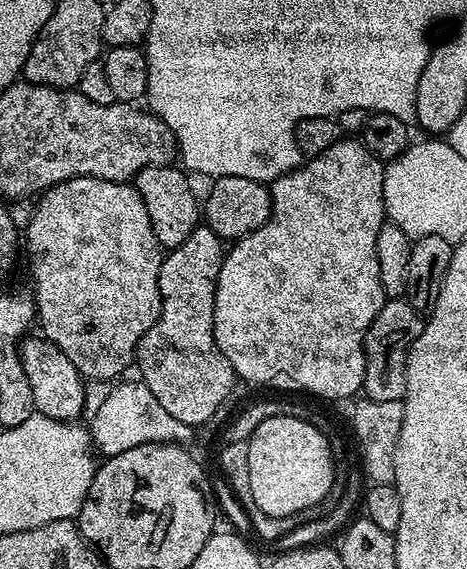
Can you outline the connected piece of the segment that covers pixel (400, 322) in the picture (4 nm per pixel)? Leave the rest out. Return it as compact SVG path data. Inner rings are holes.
M404 298L387 299L386 304L376 314L372 326L366 335L364 354L365 395L376 402L405 401L406 398L406 359L410 353L410 344L422 333L423 313L418 312Z

